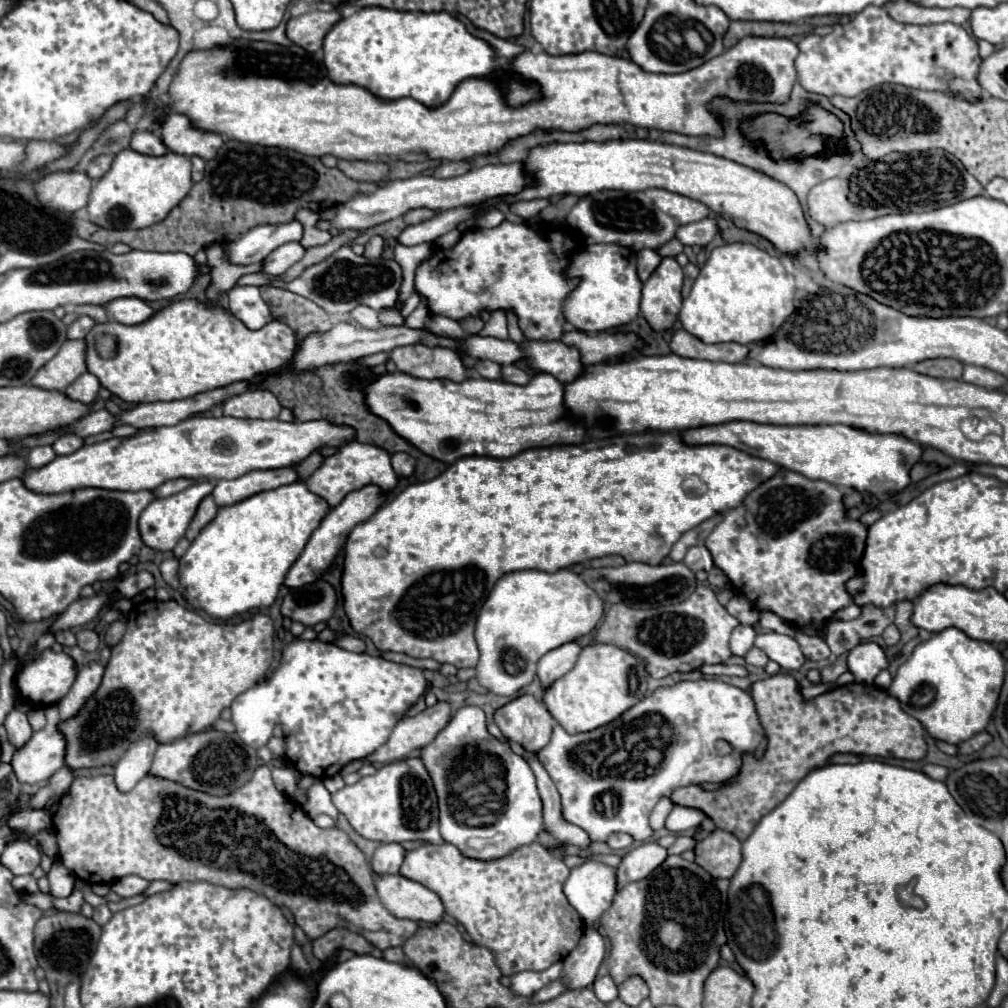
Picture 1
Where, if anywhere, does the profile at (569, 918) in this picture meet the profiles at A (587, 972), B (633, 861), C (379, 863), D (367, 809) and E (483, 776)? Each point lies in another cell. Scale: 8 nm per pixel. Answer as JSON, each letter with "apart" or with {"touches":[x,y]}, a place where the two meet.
{"A":{"touches":[575,946]},"B":"apart","C":{"touches":[403,861]},"D":{"touches":[432,843]},"E":{"touches":[488,859]}}

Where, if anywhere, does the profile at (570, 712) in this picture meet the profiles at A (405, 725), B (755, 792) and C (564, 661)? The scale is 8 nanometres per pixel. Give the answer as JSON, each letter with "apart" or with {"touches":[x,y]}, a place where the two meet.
{"A":"apart","B":"apart","C":{"touches":[568,671]}}

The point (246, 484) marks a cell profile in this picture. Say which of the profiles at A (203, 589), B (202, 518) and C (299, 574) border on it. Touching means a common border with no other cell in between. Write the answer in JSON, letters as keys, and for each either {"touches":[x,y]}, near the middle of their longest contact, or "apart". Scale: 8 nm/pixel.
{"A":{"touches":[257,493]},"B":{"touches":[214,501]},"C":"apart"}

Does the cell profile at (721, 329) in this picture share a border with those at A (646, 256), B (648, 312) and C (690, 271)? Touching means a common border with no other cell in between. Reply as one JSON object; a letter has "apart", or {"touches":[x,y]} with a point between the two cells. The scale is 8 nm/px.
{"A":"apart","B":{"touches":[679,310]},"C":{"touches":[692,282]}}

